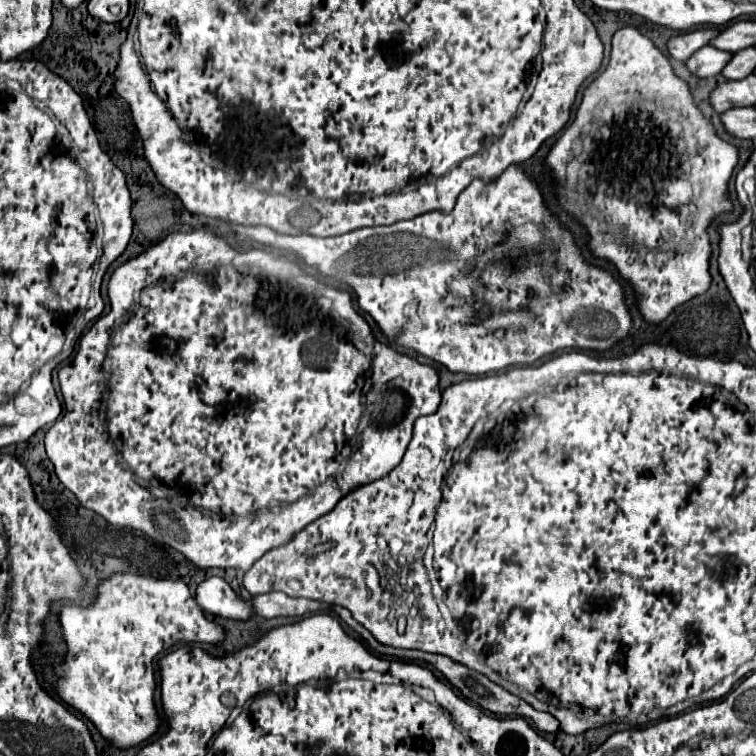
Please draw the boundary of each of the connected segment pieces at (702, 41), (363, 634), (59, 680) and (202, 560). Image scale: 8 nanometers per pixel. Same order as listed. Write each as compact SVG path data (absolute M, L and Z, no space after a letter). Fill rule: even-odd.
M698 28L698 30L690 30L690 32L684 32L684 34L678 34L674 38L670 38L668 42L668 52L684 62L688 60L696 50L708 46L716 36L718 36L718 28Z
M356 620L350 624L350 628L352 628L352 630L360 636L360 638L364 638L364 640L370 644L370 648L372 648L372 650L376 650L378 654L386 654L386 656L400 658L400 660L416 660L416 662L426 662L426 664L434 666L436 670L440 670L440 672L448 678L448 682L450 682L452 686L456 686L456 688L460 690L460 694L462 694L466 700L476 702L480 708L484 708L484 710L488 710L488 712L492 712L492 714L528 718L528 720L532 720L532 722L536 724L536 728L538 728L540 732L548 732L548 734L556 734L556 732L558 732L558 720L556 720L554 716L550 716L548 712L538 712L538 710L534 710L530 704L526 704L526 702L524 702L524 700L520 700L518 696L510 694L510 692L508 692L508 690L504 690L502 686L498 686L498 684L490 682L486 676L482 676L482 674L478 674L478 672L474 672L474 670L470 670L470 668L466 668L466 666L462 666L462 664L454 664L452 660L446 660L446 656L426 654L426 652L418 652L418 650L398 650L398 648L392 648L392 646L382 646L382 644L378 644L376 640L372 640L372 636L368 638L368 632L366 632L366 630L364 630L364 628L356 622Z
M116 572L98 584L92 604L64 606L58 622L66 642L66 658L64 664L46 666L44 680L56 688L66 704L82 712L104 740L120 750L146 742L160 728L154 700L154 658L176 642L220 646L226 636L220 624L204 616L182 580L130 572Z
M196 230L196 232L188 232L188 234L180 234L180 232L178 232L178 234L168 234L168 236L166 236L166 238L164 238L164 240L160 240L160 242L158 242L158 244L152 244L152 246L148 246L148 248L146 248L146 250L144 250L144 252L142 252L142 254L140 254L140 256L136 256L136 258L132 258L132 260L128 260L128 262L124 262L124 264L122 264L122 266L118 266L118 268L116 268L116 270L114 270L114 272L112 272L112 276L110 276L110 282L108 282L108 298L110 298L110 306L112 306L112 308L110 308L110 312L108 312L108 314L102 314L102 316L100 316L100 318L98 318L98 320L96 320L96 322L94 322L94 324L92 324L92 328L90 328L90 330L88 330L88 332L86 332L86 334L84 334L84 336L82 336L82 340L80 340L80 348L78 348L78 352L76 352L76 356L74 356L74 358L72 358L72 360L70 360L70 362L68 362L68 364L64 364L64 366L62 366L62 368L60 368L60 372L58 372L58 380L60 380L60 390L62 390L62 396L64 396L64 404L66 404L66 412L64 412L64 416L62 416L62 418L60 418L60 420L56 420L56 422L54 422L54 426L52 426L52 428L50 428L50 430L48 430L48 432L46 432L46 438L44 438L44 444L46 444L46 454L48 454L48 458L50 458L50 462L52 462L52 464L54 464L54 468L56 468L56 476L58 476L58 478L60 478L60 482L62 482L62 484L64 484L64 486L66 486L66 488L68 488L68 490L70 490L70 492L72 492L72 494L74 494L74 496L76 496L76 498L78 498L78 500L80 500L80 502L82 502L82 504L84 504L84 506L86 506L86 508L88 508L88 510L94 510L94 512L96 512L96 514L100 514L100 516L102 516L102 518L106 518L106 520L108 520L108 522L110 522L110 524L114 524L114 526L120 526L120 528L130 528L130 530L140 530L140 532L144 532L144 534L146 534L146 536L150 536L150 538L152 538L152 540L156 540L156 542L160 542L160 544L164 544L164 546L170 546L170 548L174 548L174 550L178 550L178 552L182 552L182 554L184 554L184 556L186 556L186 558L188 558L188 560L190 560L190 562L192 562L192 564L196 564L196 566L198 566L198 568L240 568L240 570L244 570L244 572L246 572L246 570L250 570L250 568L252 568L252 564L254 564L254 562L256 562L256 560L260 560L260 558L262 558L262 556L264 556L264 554L266 554L266 552L268 552L268 550L272 550L272 548L278 548L278 546L284 546L284 544L288 544L288 542L290 542L290 540L292 540L292 538L294 538L294 536L296 536L296 534L298 534L298 532L300 532L300 530L302 530L302 528L306 528L306 526L308 526L308 524L310 524L310 522L314 522L314 520L316 520L316 518L320 518L320 516L324 516L324 514L328 514L328 512L330 512L330 510L332 510L332 508L334 508L334 506L336 506L336 504L338 504L338 500L340 500L340 498L344 498L344 496L346 496L346 494L350 494L350 492L352 492L352 490L356 490L356 488L358 488L358 486L364 486L364 484L368 484L368 482L374 482L374 480L378 480L378 478L382 478L382 476L386 476L386 474L388 474L388 472L390 472L390 470L392 470L392 468L394 468L394 466L396 466L396 464L398 464L398 462L400 462L400 460L402 460L402 456L404 456L404 450L406 450L406 446L408 446L408 442L410 442L410 436L412 436L412 426L414 426L414 420L416 420L416 418L418 418L418 416L426 416L426 414L434 414L434 412L436 412L436 410L438 410L438 406L440 406L440 386L438 386L438 374L436 374L436 370L434 370L434 368L432 368L432 366L426 366L426 364L420 364L420 362L416 362L416 360L414 360L414 358L410 358L410 356L404 356L404 354L398 354L398 352L392 352L392 354L390 354L390 356L382 356L382 362L380 362L380 368L374 368L374 356L372 356L372 352L366 352L366 348L368 348L368 344L366 344L366 340L362 340L362 338L360 338L360 336L358 336L358 330L356 330L356 328L358 328L358 318L362 318L362 316L360 316L360 314L358 314L358 312L356 312L356 310L354 310L354 304L352 304L352 298L350 298L350 294L348 294L348 292L346 292L346 290L340 290L340 288L334 288L334 286L330 286L330 284L326 284L326 282L322 282L322 280L318 280L318 278L316 278L316 276L310 276L310 274L306 274L306 272L304 272L304 270L302 270L302 268L300 268L300 266L298 266L298 264L296 264L296 262L294 262L294 260L288 260L288 258L286 258L286 256L280 256L280 254L276 254L276 256L274 256L274 254L264 254L264 252L256 252L256 250L252 250L252 252L250 252L250 250L248 250L248 252L244 252L244 256L242 256L242 258L240 258L240 260L244 260L244 258L246 258L246 264L244 264L244 262L242 262L242 264L234 264L234 262L228 262L228 264L214 264L214 266L212 266L212 262L208 262L208 260L212 260L212 258L206 258L206 254L202 254L202 252L206 252L206 248L208 248L208 254L210 254L210 242L206 242L206 246L202 246L202 240L200 240L200 232L198 232L198 230ZM98 368L102 368L102 370L104 370L104 386L106 386L106 402L104 402L104 404L102 404L102 398L104 398L104 394L102 394L102 392L104 392L104 388L102 388L102 374L98 374ZM354 454L358 454L358 456L356 456L356 458L358 458L358 464L356 464L356 468L354 468L354 466L352 466L352 468L350 468L350 466L348 466L348 462L346 462L346 460L348 460L348 458L352 458L352 456L354 456ZM342 462L346 462L346 466L344 466L344 474L338 474L338 468L340 468L340 464L342 464ZM146 486L152 486L152 488L156 488L156 486L162 486L162 490L168 490L168 494L170 494L170 492L176 492L176 494L178 494L178 498L176 498L176 502L174 502L174 504L172 504L172 502L170 502L170 498L168 498L168 500L166 500L166 498L156 498L156 496L154 496L154 492L152 492L152 490L150 490L150 488L146 488Z

